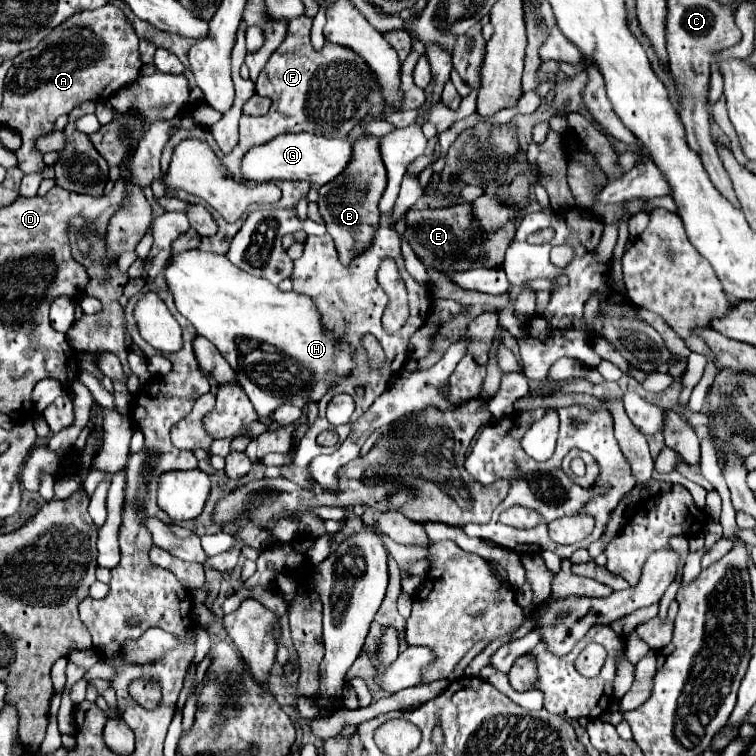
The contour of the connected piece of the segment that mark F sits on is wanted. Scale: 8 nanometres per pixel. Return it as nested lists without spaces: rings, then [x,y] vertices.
[[[305,15],[289,21],[285,41],[271,55],[271,59],[267,61],[265,69],[259,73],[259,79],[257,79],[257,93],[271,97],[273,105],[269,113],[263,117],[242,115],[239,121],[239,142],[230,154],[224,155],[220,152],[207,129],[191,127],[191,129],[177,129],[171,135],[171,141],[167,141],[167,145],[163,147],[163,155],[171,155],[175,145],[179,145],[183,137],[195,137],[207,142],[234,179],[244,183],[240,165],[245,153],[255,145],[265,145],[277,135],[315,131],[315,135],[347,137],[349,131],[355,125],[359,125],[363,117],[367,117],[367,111],[371,105],[383,103],[383,95],[379,91],[377,77],[371,73],[371,69],[363,63],[361,57],[351,53],[351,49],[325,43],[321,51],[315,51],[309,39],[311,23],[313,21]]]

